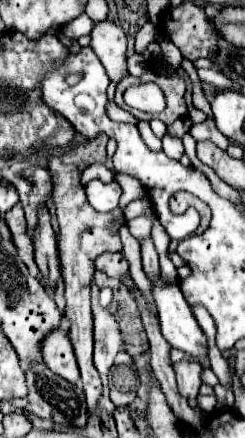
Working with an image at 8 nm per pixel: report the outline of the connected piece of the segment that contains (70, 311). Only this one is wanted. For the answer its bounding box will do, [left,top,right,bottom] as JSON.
[48,134,124,416]

